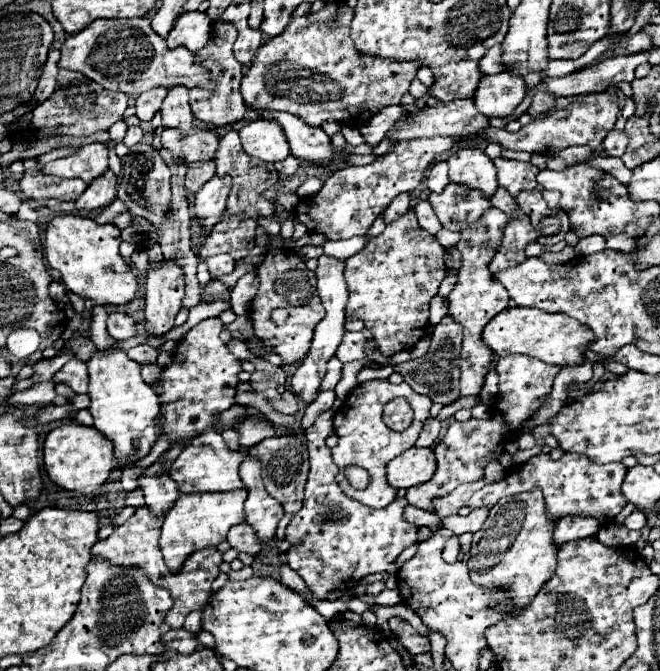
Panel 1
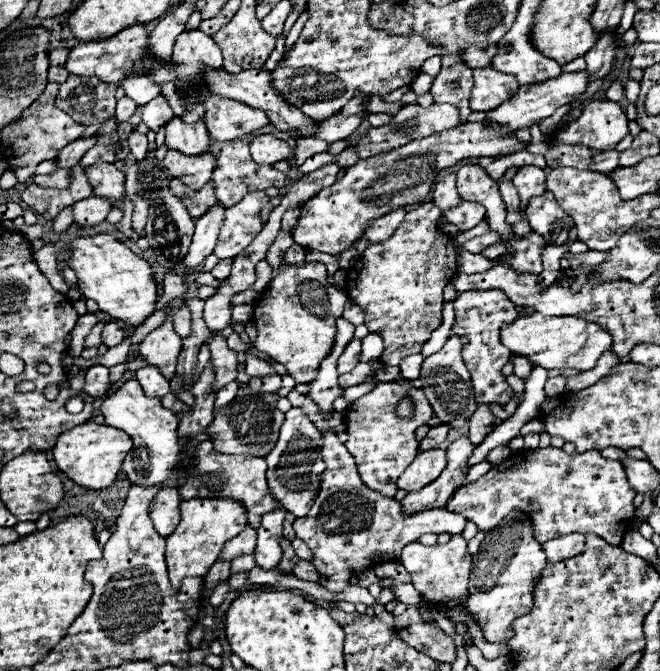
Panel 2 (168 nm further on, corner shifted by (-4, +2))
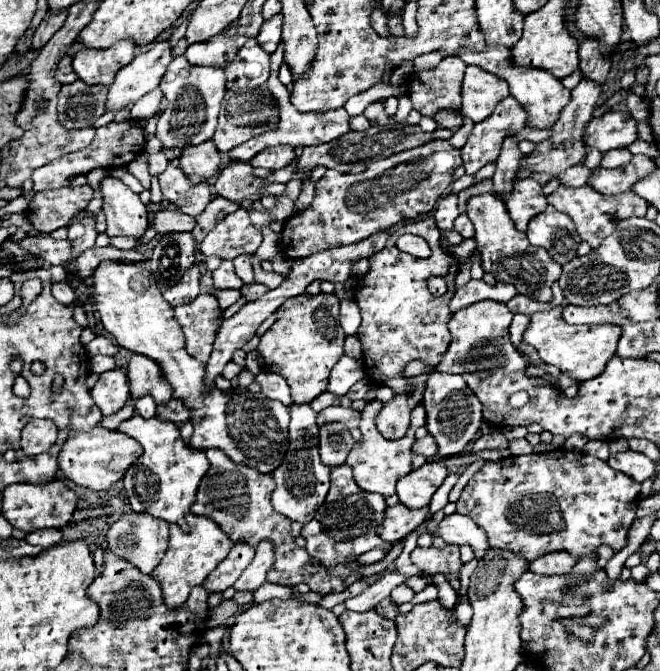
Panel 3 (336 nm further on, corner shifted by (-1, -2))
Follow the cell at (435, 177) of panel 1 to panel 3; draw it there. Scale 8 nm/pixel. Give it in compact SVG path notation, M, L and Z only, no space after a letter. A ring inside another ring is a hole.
M456 194L442 196L442 200L438 200L438 208L434 210L436 226L438 226L440 230L452 230L452 228L454 228L454 220L456 220L458 214L460 214L460 210L458 210Z

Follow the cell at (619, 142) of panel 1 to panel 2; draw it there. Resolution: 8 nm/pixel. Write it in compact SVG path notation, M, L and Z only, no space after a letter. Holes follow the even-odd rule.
M607 150L607 152L595 154L595 160L593 160L593 168L591 170L599 170L599 172L609 174L617 166L619 166L619 150Z

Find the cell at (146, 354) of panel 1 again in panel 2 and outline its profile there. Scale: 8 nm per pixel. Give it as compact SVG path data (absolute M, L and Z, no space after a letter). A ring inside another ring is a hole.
M143 362L143 366L139 366L135 370L135 378L139 380L145 394L149 394L149 396L163 398L169 392L169 380L161 374L161 370L157 366Z

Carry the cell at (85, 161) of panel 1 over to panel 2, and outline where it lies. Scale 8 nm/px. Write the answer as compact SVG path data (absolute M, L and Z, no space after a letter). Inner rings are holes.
M99 160L97 164L85 168L85 176L95 194L111 200L113 204L125 194L125 176L113 164Z

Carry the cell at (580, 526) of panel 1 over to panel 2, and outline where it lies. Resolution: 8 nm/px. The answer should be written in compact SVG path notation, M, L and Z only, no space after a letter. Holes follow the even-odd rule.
M565 534L559 538L553 538L543 544L543 550L547 554L549 562L561 562L567 558L573 558L583 552L585 536L583 534Z

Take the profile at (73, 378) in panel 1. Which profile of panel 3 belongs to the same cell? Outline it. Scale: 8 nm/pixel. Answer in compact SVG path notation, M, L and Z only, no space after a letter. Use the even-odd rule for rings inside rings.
M110 370L100 374L96 386L92 388L92 398L102 410L102 416L116 414L128 400L128 380L122 370Z

